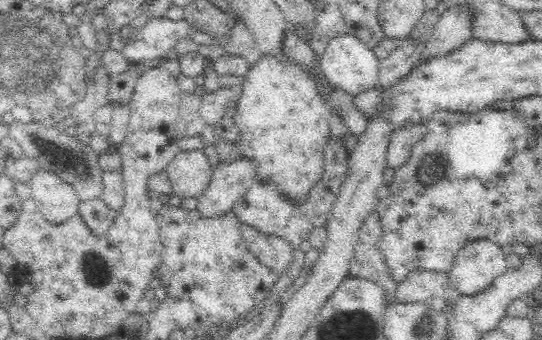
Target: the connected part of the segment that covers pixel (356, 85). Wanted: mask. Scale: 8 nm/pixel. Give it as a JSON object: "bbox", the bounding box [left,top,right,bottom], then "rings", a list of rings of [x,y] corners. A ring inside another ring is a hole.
{"bbox":[319,34,379,97],"rings":[[[344,34],[330,39],[319,64],[330,84],[356,97],[378,86],[379,60],[373,48],[369,48],[358,36]]]}

